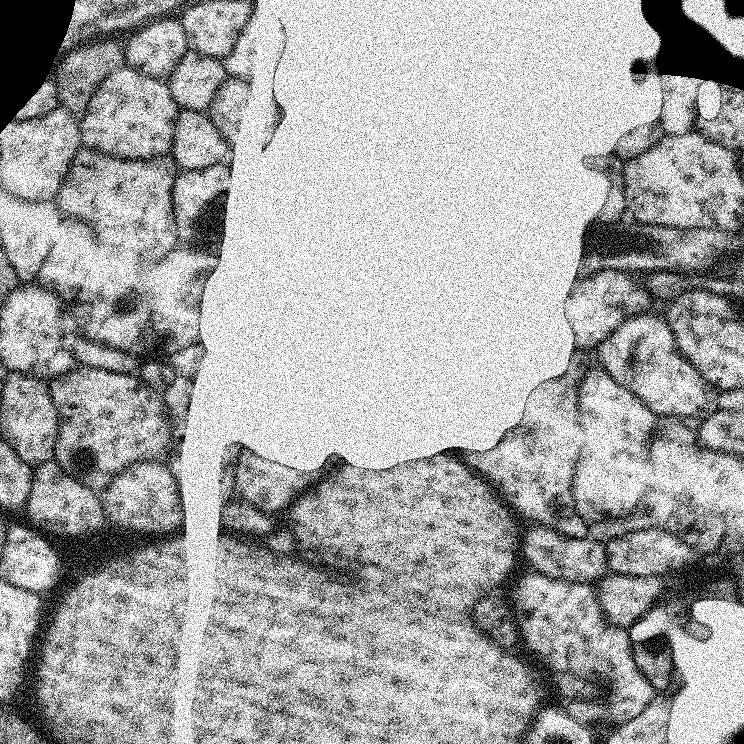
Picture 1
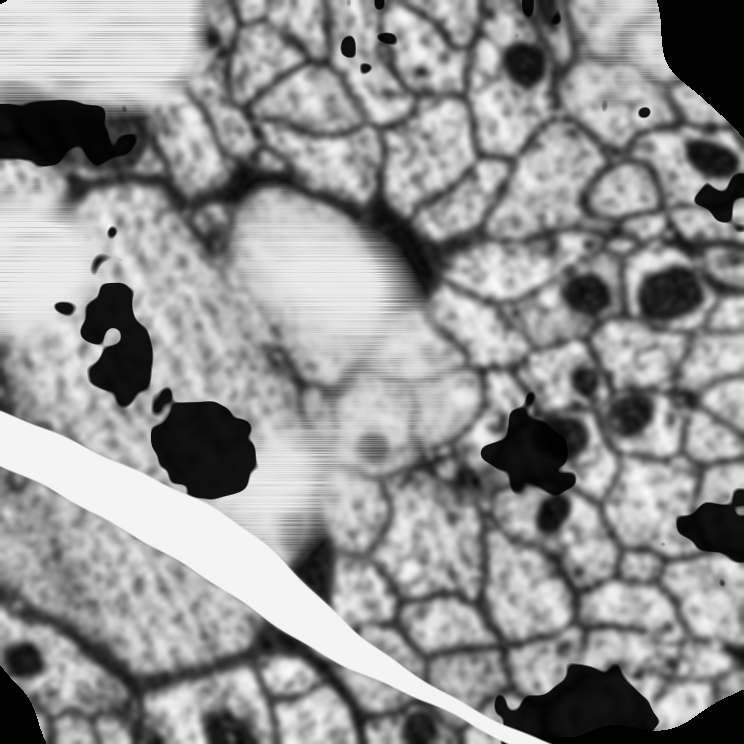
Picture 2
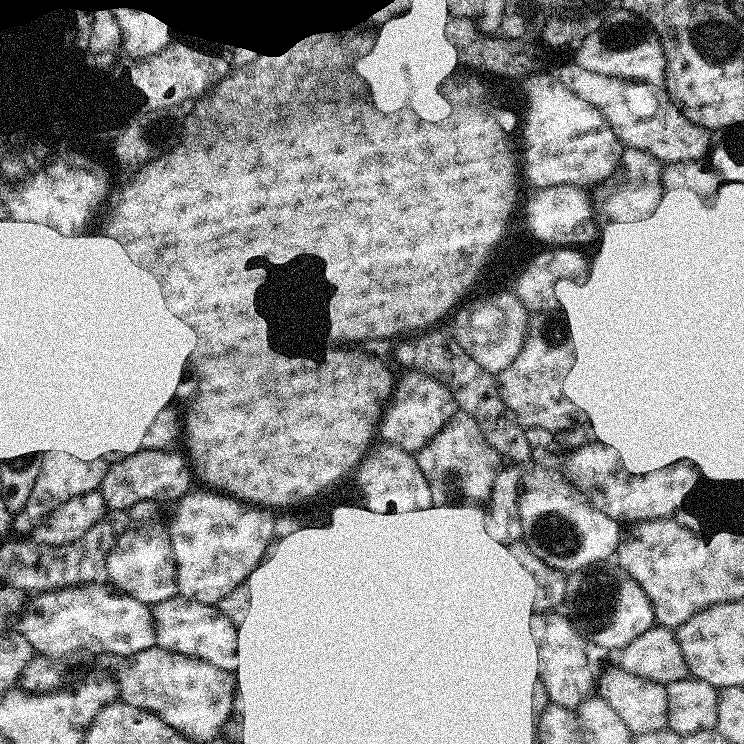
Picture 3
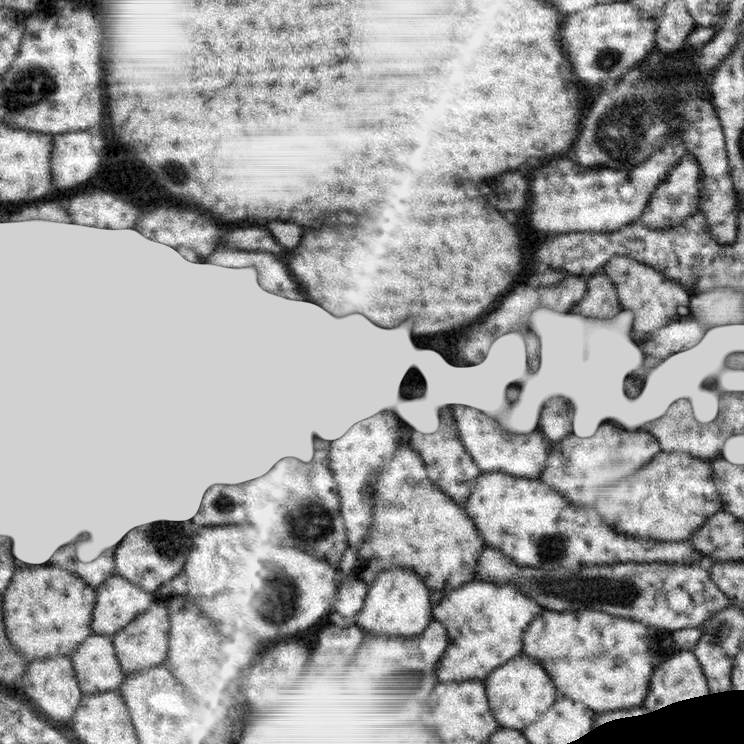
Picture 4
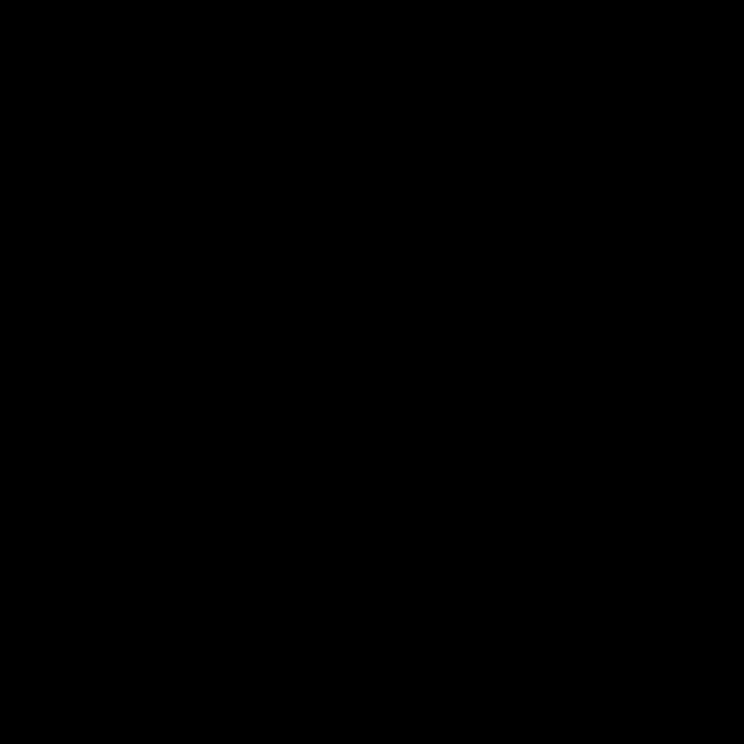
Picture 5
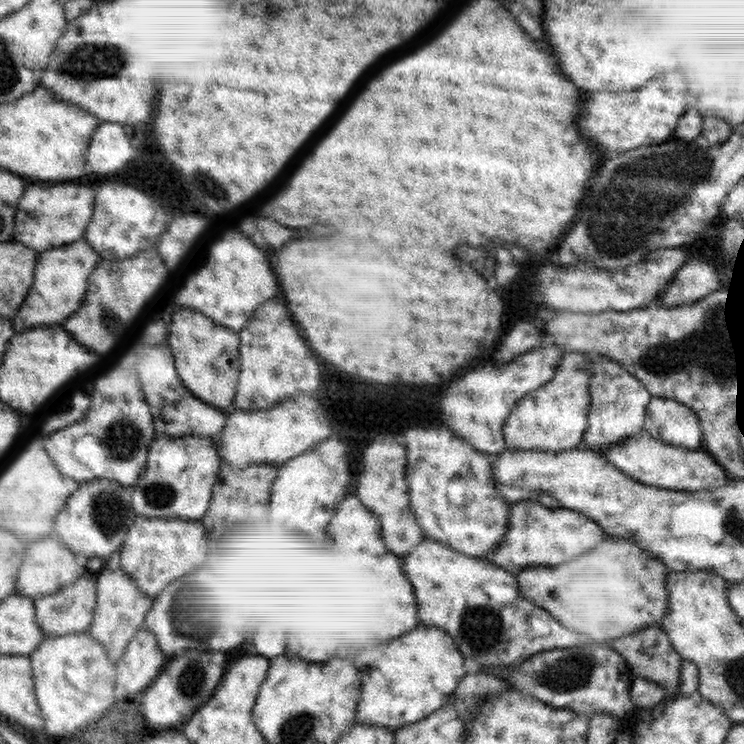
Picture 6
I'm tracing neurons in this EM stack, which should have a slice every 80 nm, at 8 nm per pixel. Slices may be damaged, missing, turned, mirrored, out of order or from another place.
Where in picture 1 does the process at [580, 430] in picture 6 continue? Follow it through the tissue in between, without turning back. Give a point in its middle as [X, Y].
[608, 481]

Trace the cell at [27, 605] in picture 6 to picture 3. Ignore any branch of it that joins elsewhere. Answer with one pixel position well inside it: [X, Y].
[692, 704]

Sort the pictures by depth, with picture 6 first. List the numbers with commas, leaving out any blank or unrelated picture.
6, 2, 4, 1, 3

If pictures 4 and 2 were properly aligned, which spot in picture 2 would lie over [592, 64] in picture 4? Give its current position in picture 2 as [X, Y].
[60, 194]

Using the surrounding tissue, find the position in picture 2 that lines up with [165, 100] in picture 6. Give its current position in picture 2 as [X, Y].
[214, 648]

